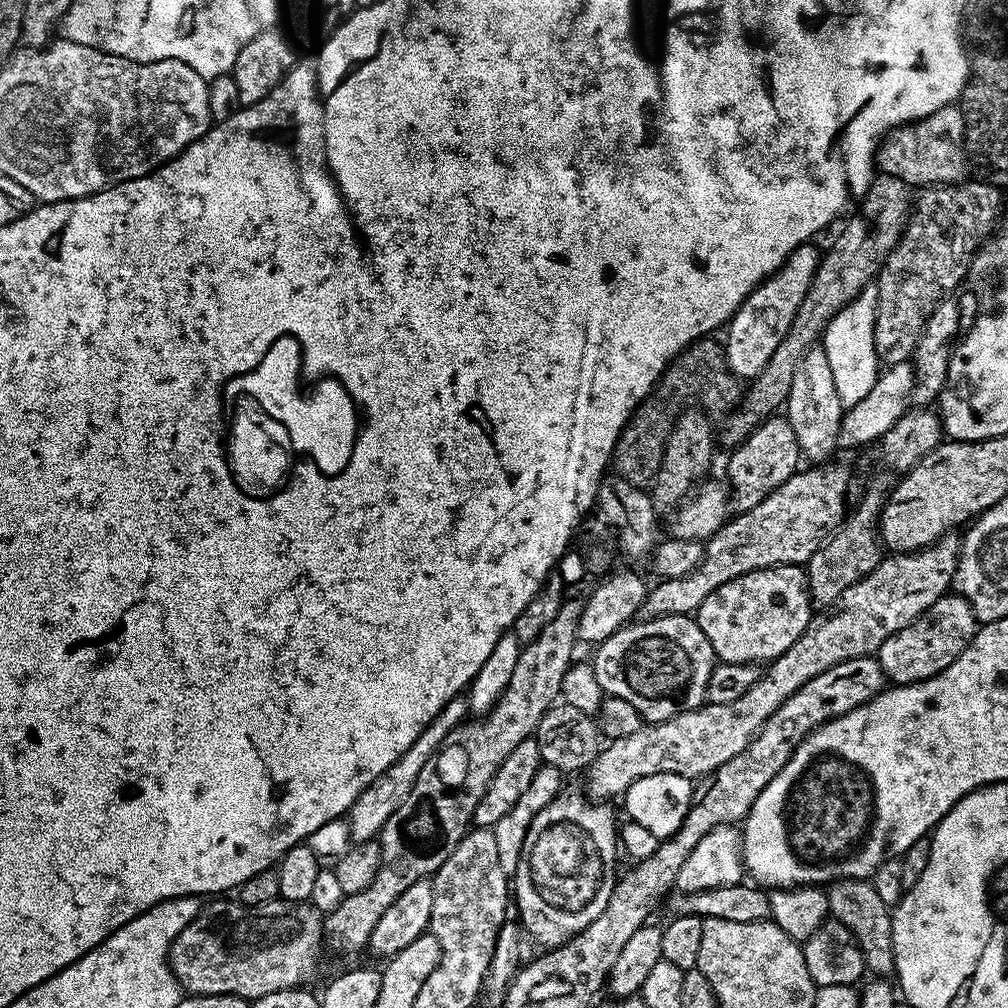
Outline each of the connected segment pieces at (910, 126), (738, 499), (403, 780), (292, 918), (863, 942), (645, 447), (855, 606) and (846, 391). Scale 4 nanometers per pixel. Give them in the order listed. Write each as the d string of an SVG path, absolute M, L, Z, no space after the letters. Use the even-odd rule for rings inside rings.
M947 104L929 116L893 128L877 151L876 163L883 175L902 178L909 186L958 184L969 175L968 152L970 156L963 107Z
M773 414L763 420L755 430L736 448L731 449L728 460L727 487L730 489L730 500L737 504L740 512L750 510L762 502L782 482L795 476L801 467L802 453L800 443L790 426L787 415Z
M458 695L453 698L439 711L438 715L424 727L422 734L414 740L413 746L410 746L410 750L406 750L394 766L388 767L382 775L379 775L378 778L354 800L346 814L348 829L351 831L353 841L359 842L362 840L377 839L386 819L390 818L391 814L394 814L395 810L406 800L406 795L413 789L418 774L422 772L422 767L424 767L437 749L440 748L440 745L444 743L449 733L465 723L469 712L469 703L463 695Z
M216 898L213 904L205 903L200 915L194 918L174 938L168 952L168 965L176 975L181 989L194 996L242 996L251 1002L266 994L307 985L307 980L320 964L320 947L325 947L322 914L311 903L292 904L279 898L262 906L246 906L239 899Z
M838 880L827 889L828 910L833 920L841 920L854 934L864 955L865 969L873 977L888 978L896 971L892 953L892 912L878 890L868 880Z
M716 338L701 339L681 350L660 375L648 397L634 409L612 451L610 464L615 475L631 484L651 485L662 462L666 438L680 413L695 401L692 400L695 396L700 396L698 404L701 409L717 408L720 414L727 413L740 403L741 381L728 366L728 359L724 357L724 344L712 339Z
M945 534L935 544L930 545L929 548L922 548L918 552L885 555L871 574L854 582L854 586L846 589L836 599L835 604L827 610L813 615L804 633L794 642L794 646L790 646L790 650L786 650L778 659L771 661L763 669L762 675L754 682L754 686L750 686L750 690L746 690L746 694L742 694L742 698L736 699L735 702L705 703L703 708L683 712L674 718L663 720L661 724L649 723L647 726L641 726L627 738L607 741L601 747L600 753L596 755L596 761L588 765L586 769L587 795L593 801L608 802L611 801L611 796L623 797L627 788L634 782L638 782L638 778L646 778L650 774L662 774L663 772L689 778L711 777L712 773L718 770L718 766L730 762L730 758L734 758L734 754L742 754L742 750L746 750L746 746L760 731L760 727L767 722L770 714L774 714L774 710L778 710L778 706L782 706L782 702L786 702L786 698L790 698L790 694L794 694L799 688L806 686L806 682L810 682L810 678L830 670L830 666L838 666L838 662L879 653L882 642L886 642L886 638L890 638L894 634L898 634L898 630L910 626L910 622L914 622L923 612L928 612L930 606L934 606L934 602L938 602L938 598L949 595L950 585L956 578L956 563L960 557L961 543L959 535Z
M863 288L852 301L828 324L822 333L822 347L834 374L841 405L851 406L862 402L874 386L878 375L878 361L874 346L874 318L876 317L876 290Z

